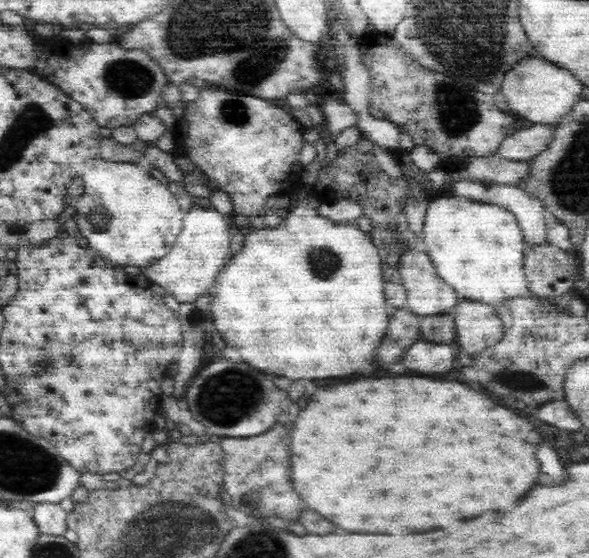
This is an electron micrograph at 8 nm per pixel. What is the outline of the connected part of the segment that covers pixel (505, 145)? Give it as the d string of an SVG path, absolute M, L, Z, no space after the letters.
M559 121L533 122L531 126L521 126L513 134L507 134L502 141L499 154L515 161L530 161L549 149L555 137Z

